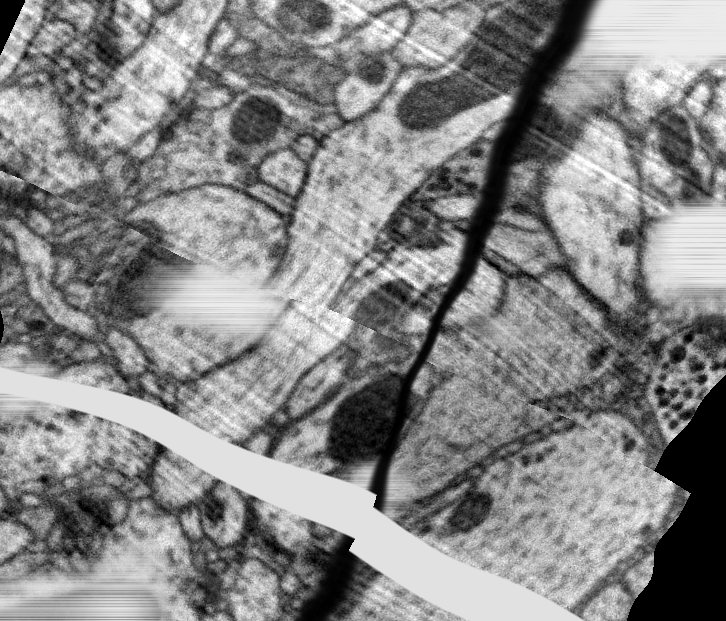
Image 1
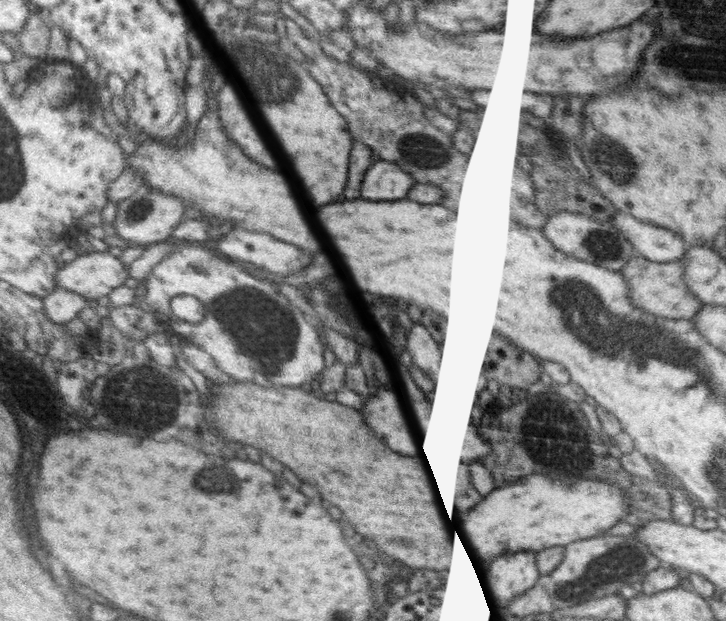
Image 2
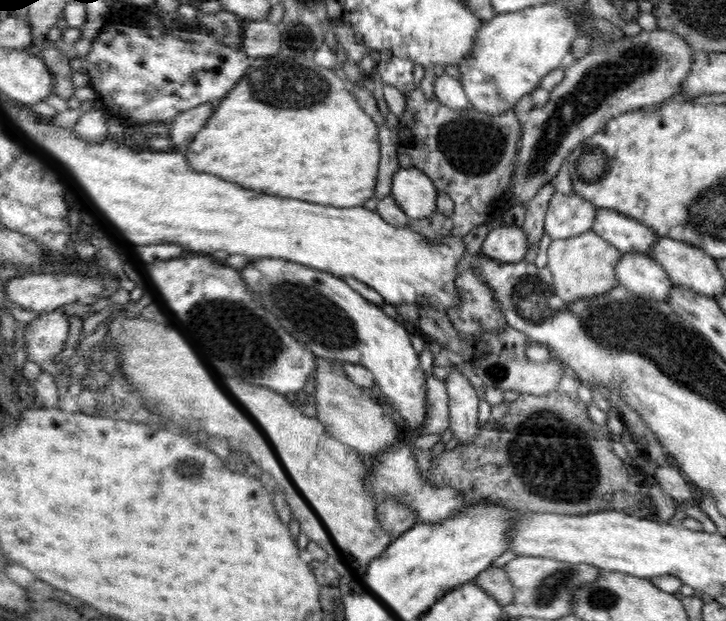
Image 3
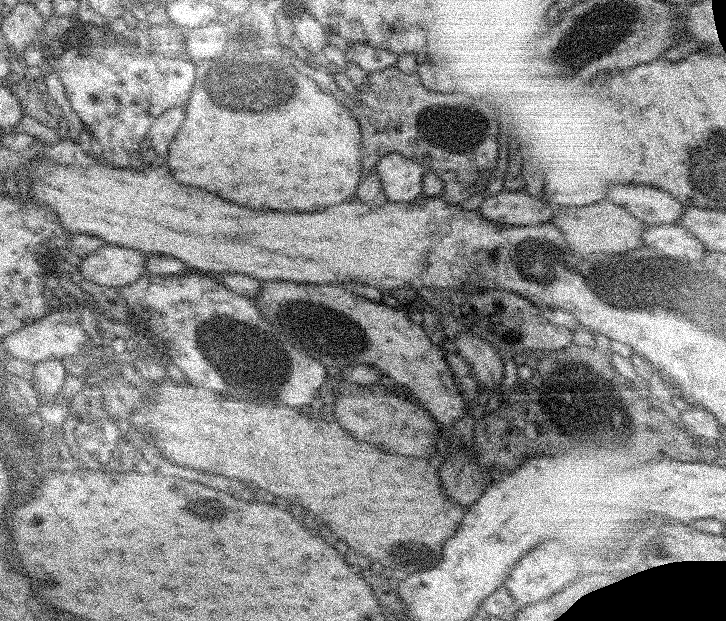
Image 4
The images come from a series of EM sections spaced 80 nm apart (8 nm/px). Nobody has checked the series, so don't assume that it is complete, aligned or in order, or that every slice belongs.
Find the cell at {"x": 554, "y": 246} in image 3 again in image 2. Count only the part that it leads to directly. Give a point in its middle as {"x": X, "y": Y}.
{"x": 658, "y": 286}

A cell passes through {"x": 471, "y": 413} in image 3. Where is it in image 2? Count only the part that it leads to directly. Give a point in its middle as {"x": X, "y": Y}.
{"x": 423, "y": 351}

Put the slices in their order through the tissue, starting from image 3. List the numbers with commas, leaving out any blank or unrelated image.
3, 4, 1, 2

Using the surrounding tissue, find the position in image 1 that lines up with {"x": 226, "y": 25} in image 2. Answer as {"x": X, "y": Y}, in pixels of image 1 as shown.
{"x": 93, "y": 281}

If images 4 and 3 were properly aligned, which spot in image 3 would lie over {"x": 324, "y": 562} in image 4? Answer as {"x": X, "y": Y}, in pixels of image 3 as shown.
{"x": 287, "y": 546}

